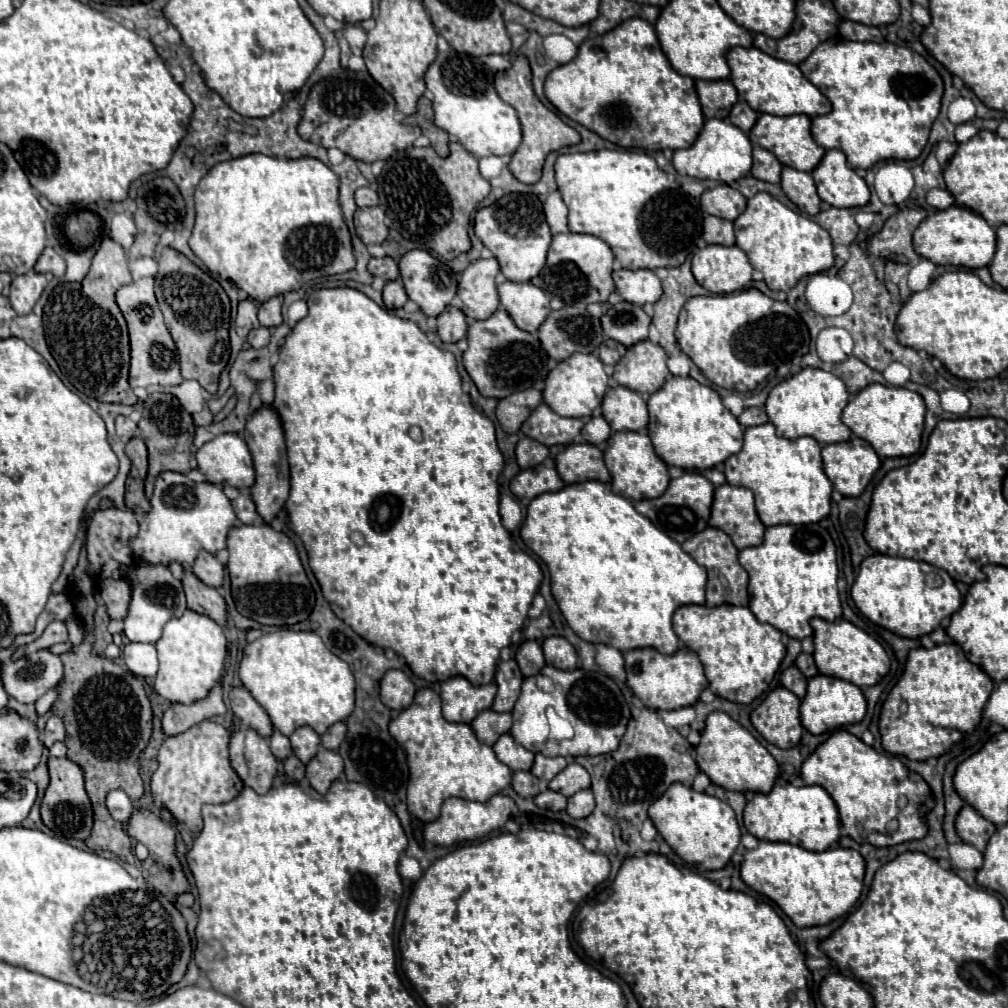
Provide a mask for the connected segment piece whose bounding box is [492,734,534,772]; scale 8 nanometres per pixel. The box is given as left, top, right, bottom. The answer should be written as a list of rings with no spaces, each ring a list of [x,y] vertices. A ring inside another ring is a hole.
[[[510,734],[500,736],[500,740],[496,740],[496,744],[492,746],[498,760],[504,762],[510,770],[530,770],[534,764],[534,754],[526,748],[522,748],[520,744],[516,744],[512,740]]]

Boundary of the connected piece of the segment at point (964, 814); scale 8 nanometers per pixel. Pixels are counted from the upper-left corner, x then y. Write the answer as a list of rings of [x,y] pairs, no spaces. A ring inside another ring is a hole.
[[[964,804],[956,816],[956,834],[972,844],[974,848],[978,848],[980,852],[984,852],[988,838],[994,834],[996,826],[992,822],[988,822],[986,818],[982,818],[972,806]]]

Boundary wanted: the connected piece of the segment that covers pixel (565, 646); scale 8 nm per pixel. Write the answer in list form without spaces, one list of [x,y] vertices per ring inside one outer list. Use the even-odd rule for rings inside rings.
[[[550,636],[542,644],[546,664],[560,668],[560,670],[576,670],[578,668],[578,654],[574,646],[562,636]]]

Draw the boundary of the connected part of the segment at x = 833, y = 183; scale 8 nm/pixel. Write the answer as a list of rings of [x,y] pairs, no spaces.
[[[826,150],[820,164],[812,170],[818,196],[836,208],[860,208],[870,200],[866,182],[846,164],[840,150]]]

